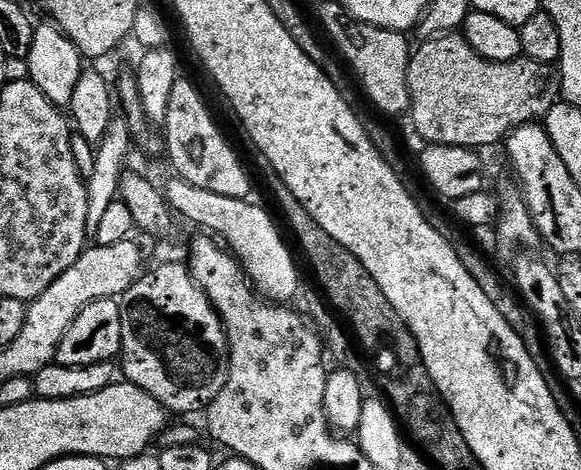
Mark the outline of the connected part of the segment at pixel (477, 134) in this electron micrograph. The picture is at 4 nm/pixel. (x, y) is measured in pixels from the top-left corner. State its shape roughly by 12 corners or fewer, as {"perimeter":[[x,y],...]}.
{"perimeter":[[464,34],[409,56],[429,145],[482,149],[562,98],[552,63],[487,61]]}

